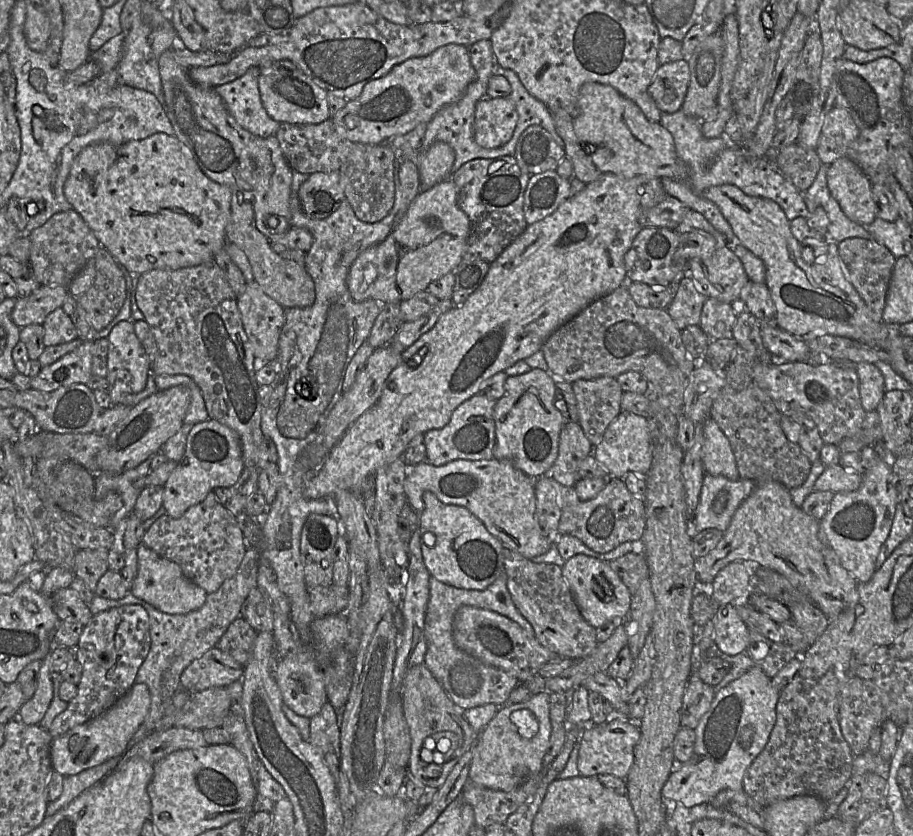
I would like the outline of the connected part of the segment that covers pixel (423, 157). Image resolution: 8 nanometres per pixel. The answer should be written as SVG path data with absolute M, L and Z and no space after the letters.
M438 141L425 150L419 150L416 154L399 155L399 157L410 160L416 165L421 192L450 178L455 152L447 143Z

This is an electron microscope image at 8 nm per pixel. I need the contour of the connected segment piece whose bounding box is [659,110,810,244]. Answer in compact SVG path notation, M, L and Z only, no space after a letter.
M681 110L675 113L662 113L659 123L673 136L676 153L688 169L687 181L661 178L665 192L699 212L725 236L729 244L738 243L730 224L718 206L703 196L703 192L710 187L731 184L748 196L770 199L780 206L789 221L797 217L809 217L810 213L803 201L802 192L777 170L774 160L749 156L744 148L736 147L724 136L711 139L704 137L701 130L703 121L688 116Z

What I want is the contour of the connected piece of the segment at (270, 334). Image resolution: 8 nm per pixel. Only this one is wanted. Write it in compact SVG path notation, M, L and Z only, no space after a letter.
M254 281L246 283L245 291L237 297L237 308L254 354L254 370L274 362L278 355L280 333L285 324L284 308L269 298Z

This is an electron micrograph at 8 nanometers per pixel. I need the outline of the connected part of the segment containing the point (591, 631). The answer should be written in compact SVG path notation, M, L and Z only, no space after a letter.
M503 548L504 574L512 601L529 621L539 643L559 657L578 660L589 655L599 644L596 630L580 613L579 607L556 564L535 563L517 552Z

